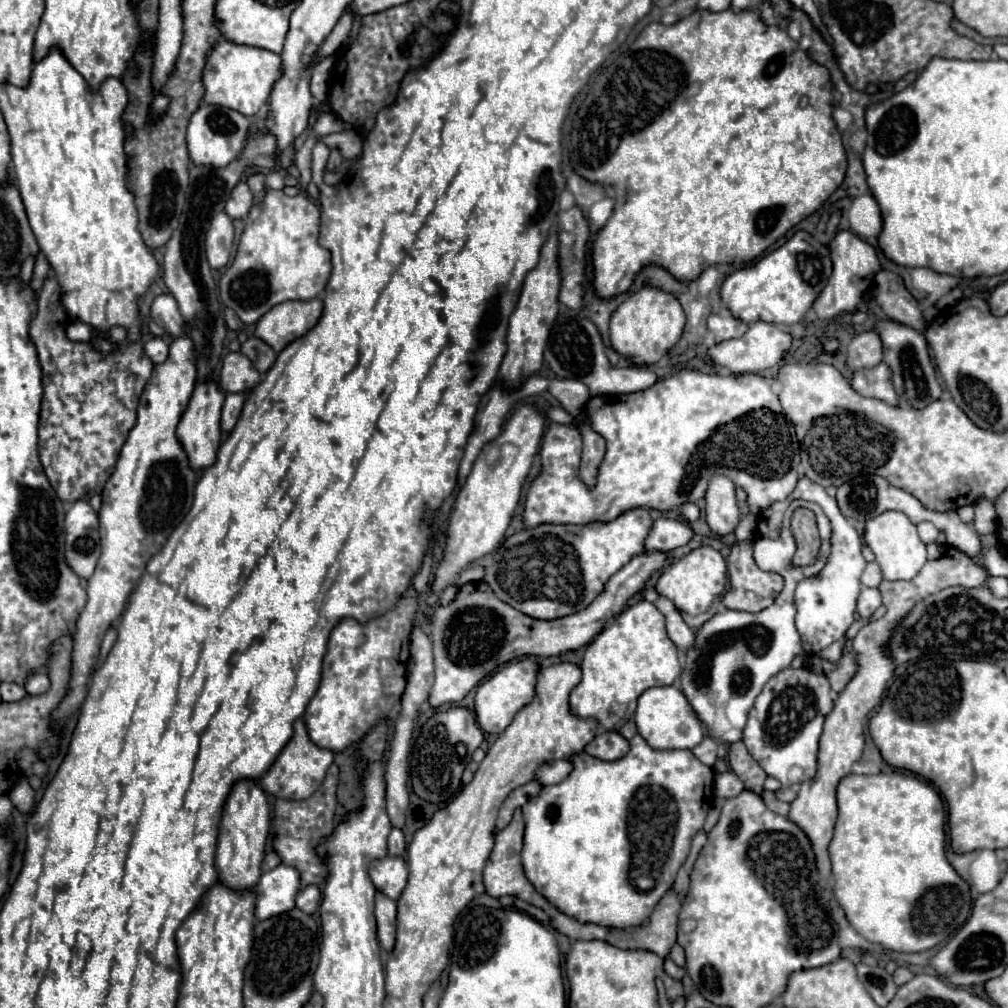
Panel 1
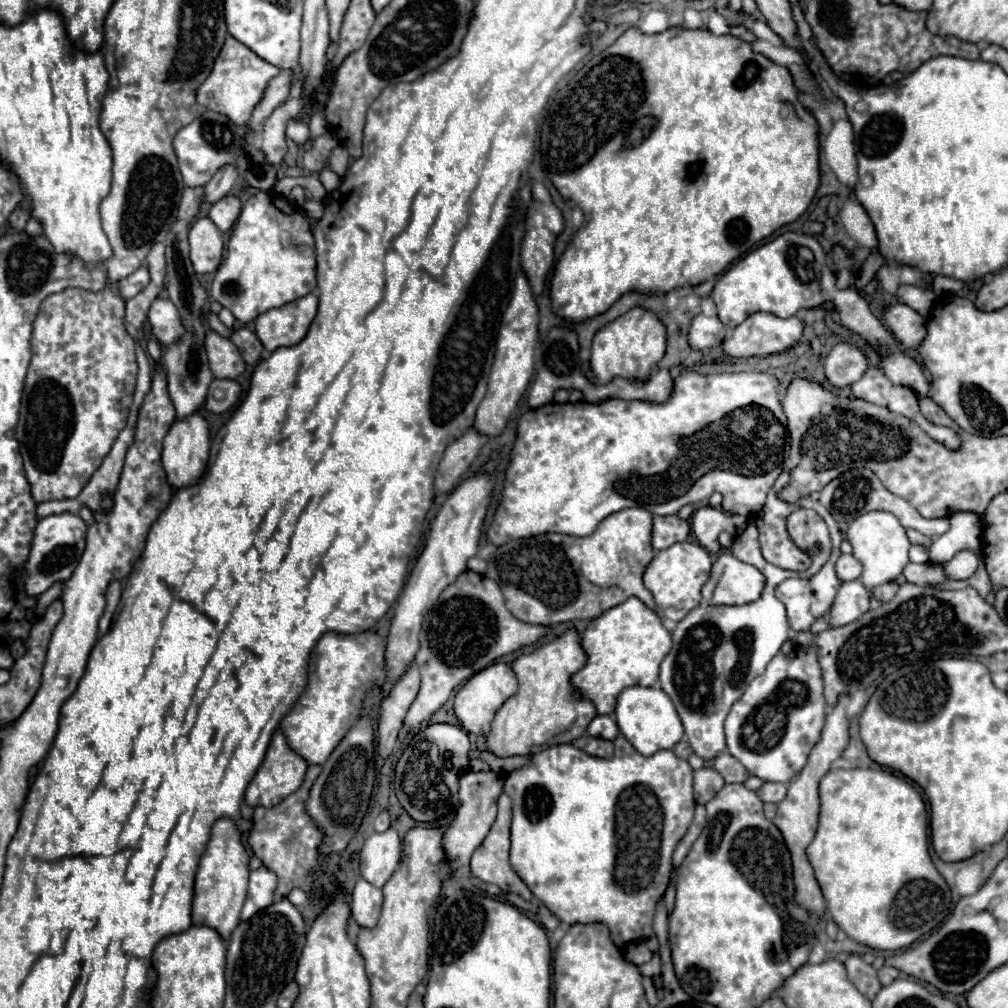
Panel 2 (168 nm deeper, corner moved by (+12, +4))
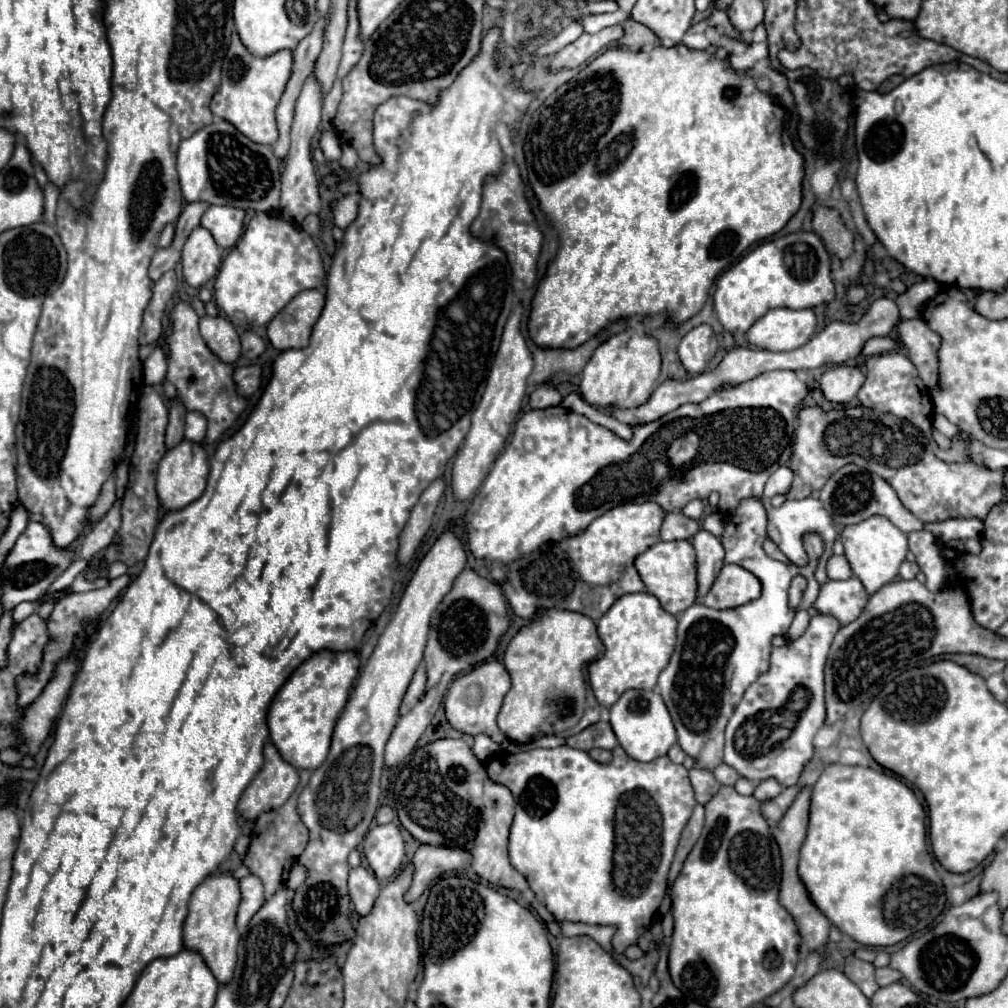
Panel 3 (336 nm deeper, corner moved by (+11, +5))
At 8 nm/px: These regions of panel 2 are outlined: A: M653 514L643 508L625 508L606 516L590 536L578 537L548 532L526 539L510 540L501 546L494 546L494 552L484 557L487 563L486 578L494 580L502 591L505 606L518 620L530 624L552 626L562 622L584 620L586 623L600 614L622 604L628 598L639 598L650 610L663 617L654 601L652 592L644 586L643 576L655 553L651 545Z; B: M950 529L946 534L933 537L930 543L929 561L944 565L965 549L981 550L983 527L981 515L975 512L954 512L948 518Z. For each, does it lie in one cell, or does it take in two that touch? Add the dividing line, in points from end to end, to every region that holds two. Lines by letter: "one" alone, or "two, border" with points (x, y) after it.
A: one
B: one

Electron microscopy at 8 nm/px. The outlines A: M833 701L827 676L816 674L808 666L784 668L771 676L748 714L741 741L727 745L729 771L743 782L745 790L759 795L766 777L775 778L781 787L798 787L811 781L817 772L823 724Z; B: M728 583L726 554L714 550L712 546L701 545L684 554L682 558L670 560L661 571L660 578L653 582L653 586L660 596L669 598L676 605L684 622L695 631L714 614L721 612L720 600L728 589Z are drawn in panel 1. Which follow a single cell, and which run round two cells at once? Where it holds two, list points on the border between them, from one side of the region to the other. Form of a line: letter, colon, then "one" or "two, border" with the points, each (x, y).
A: two, border (740, 741), (745, 745), (746, 750), (767, 776)
B: one

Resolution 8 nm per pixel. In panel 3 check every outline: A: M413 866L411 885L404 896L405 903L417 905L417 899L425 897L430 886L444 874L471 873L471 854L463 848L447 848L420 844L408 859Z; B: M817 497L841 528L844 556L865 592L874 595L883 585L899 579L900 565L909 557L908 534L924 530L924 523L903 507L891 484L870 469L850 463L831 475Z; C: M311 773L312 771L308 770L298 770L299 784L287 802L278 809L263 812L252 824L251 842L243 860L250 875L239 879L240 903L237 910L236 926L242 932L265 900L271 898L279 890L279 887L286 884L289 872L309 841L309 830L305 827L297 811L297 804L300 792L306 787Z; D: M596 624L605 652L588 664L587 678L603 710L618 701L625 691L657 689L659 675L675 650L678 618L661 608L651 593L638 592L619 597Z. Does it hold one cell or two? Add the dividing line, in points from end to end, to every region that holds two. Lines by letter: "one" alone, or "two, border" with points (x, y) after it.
A: one
B: two, border (841, 528), (878, 514), (886, 516), (900, 530), (907, 534)
C: two, border (250, 874), (253, 874), (262, 884), (263, 897), (265, 899)
D: one

